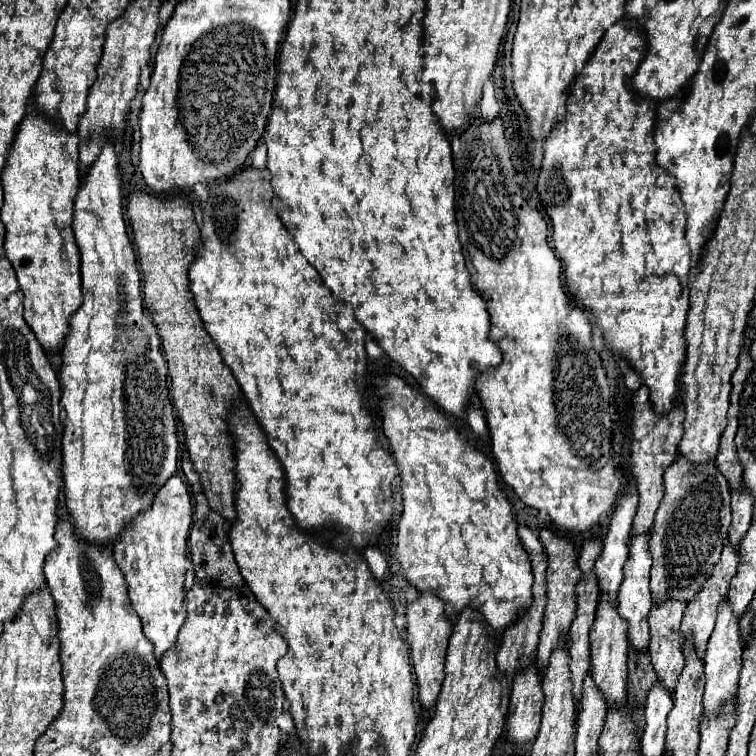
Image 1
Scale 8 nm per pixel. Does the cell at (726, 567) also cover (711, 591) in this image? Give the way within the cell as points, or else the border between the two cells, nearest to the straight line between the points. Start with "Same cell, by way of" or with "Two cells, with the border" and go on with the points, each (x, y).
Same cell, by way of (716, 580)

